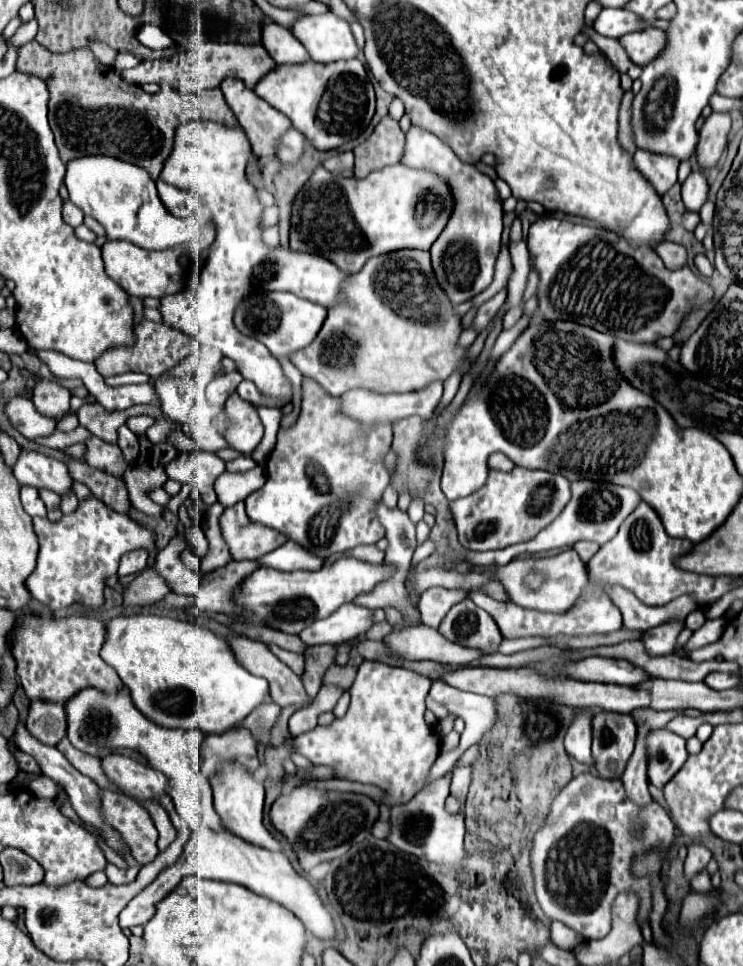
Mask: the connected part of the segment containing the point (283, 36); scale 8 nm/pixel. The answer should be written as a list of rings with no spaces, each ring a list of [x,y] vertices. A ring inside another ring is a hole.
[[[271,19],[269,23],[265,23],[263,47],[269,51],[269,55],[277,65],[297,65],[311,59],[303,43],[295,39],[295,35],[289,29],[277,25]]]

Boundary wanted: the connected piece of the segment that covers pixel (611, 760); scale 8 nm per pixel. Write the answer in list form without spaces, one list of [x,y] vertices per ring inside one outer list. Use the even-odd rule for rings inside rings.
[[[601,711],[593,717],[593,759],[601,779],[619,779],[637,739],[631,715]]]

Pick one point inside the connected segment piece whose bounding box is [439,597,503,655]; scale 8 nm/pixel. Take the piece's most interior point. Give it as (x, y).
(465, 623)

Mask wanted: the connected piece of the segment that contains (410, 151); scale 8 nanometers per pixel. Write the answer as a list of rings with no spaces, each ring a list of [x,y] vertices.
[[[411,125],[411,129],[407,131],[407,145],[401,161],[409,163],[411,167],[429,167],[431,171],[445,175],[445,179],[449,179],[449,185],[453,185],[455,189],[453,197],[457,199],[457,203],[445,231],[431,245],[431,263],[435,277],[449,301],[453,305],[469,301],[471,297],[487,289],[493,281],[503,231],[503,207],[499,203],[497,189],[487,175],[479,173],[473,165],[463,163],[441,139],[417,125]]]

